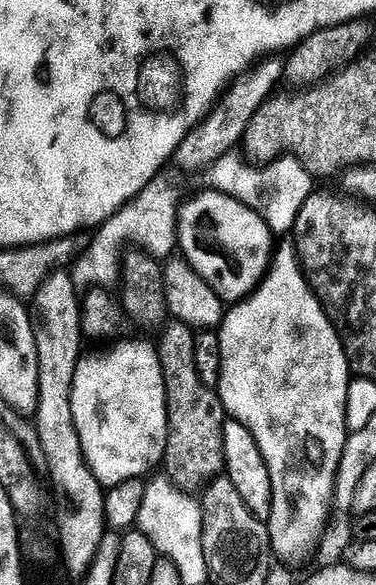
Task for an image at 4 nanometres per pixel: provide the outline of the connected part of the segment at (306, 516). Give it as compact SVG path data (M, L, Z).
M283 239L278 242L277 248L273 253L271 267L262 285L251 294L250 297L232 304L226 310L223 322L219 325L217 332L221 343L221 379L217 390L220 401L223 402L224 410L234 420L240 421L247 426L247 430L253 435L265 463L269 467L269 479L273 483L273 503L271 504L271 519L269 528L271 531L271 547L276 558L283 561L303 561L311 552L313 554L320 548L323 534L329 524L329 518L333 513L333 502L335 500L335 476L341 463L341 455L345 451L345 443L348 439L347 420L345 419L345 407L347 406L347 396L349 387L353 380L351 364L347 361L347 356L343 350L343 344L339 338L339 332L327 318L323 305L315 297L311 286L307 284L302 268L299 264L299 257L295 254L295 242L291 239Z

